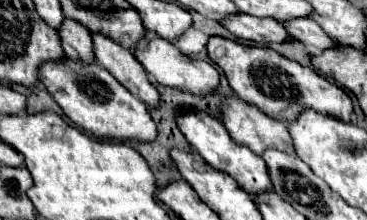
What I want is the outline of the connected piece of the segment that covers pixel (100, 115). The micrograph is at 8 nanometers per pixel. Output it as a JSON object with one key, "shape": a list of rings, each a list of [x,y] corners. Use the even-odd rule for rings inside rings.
{"shape":[[[63,57],[59,61],[45,61],[39,67],[39,83],[59,103],[63,113],[85,131],[99,139],[139,139],[153,141],[157,137],[155,121],[151,119],[143,101],[131,95],[105,67],[97,61],[85,63],[81,59]]]}

